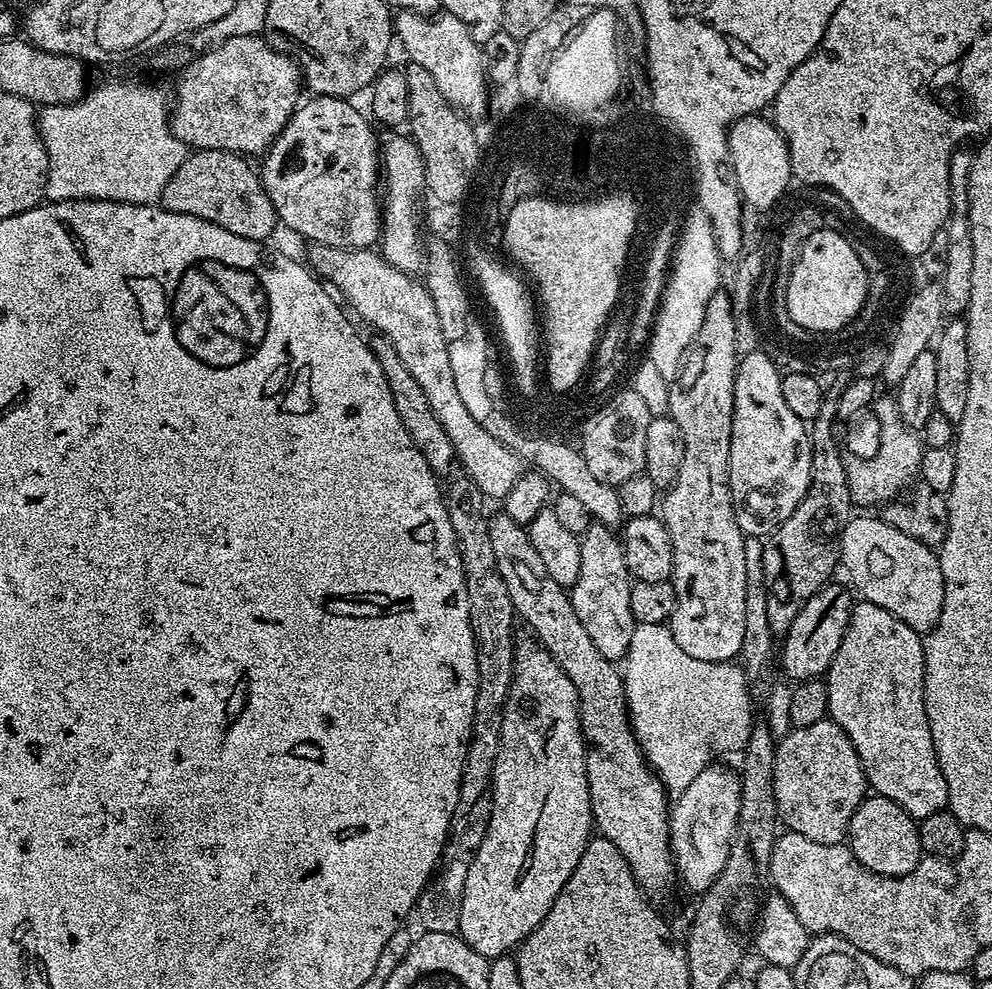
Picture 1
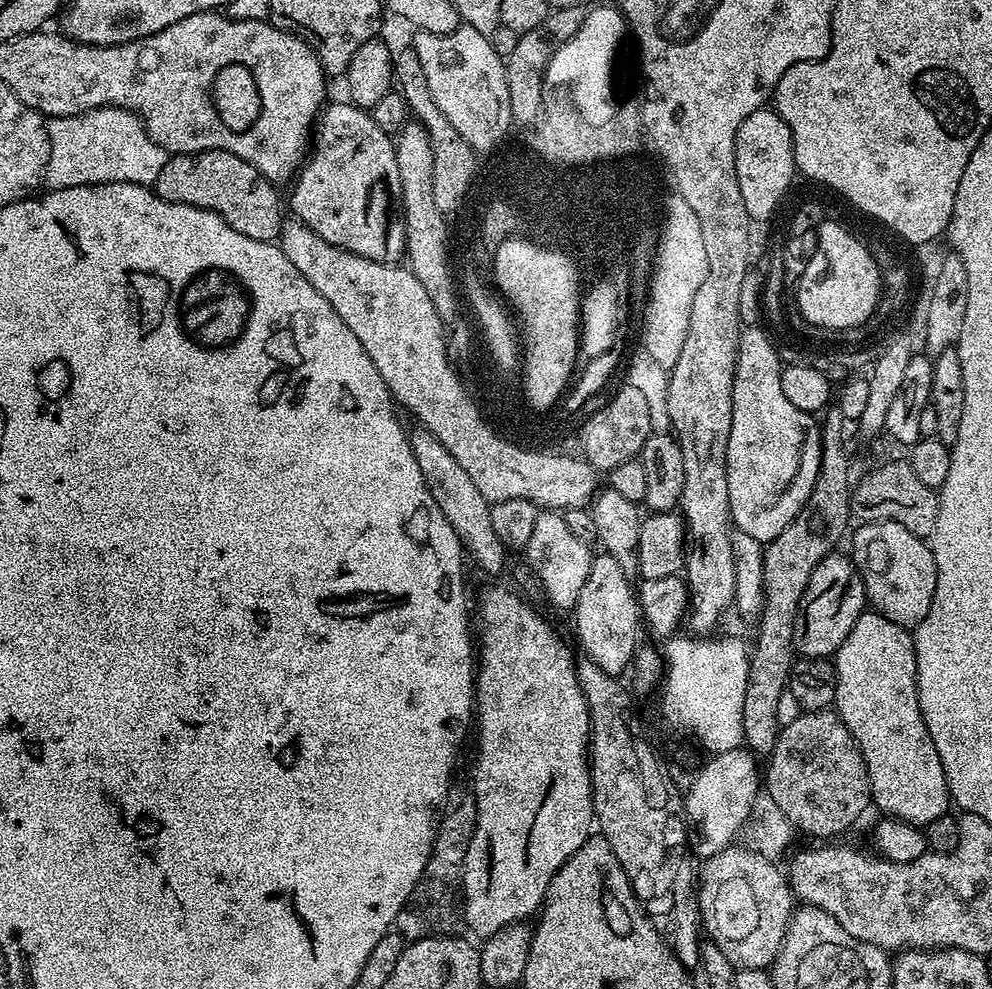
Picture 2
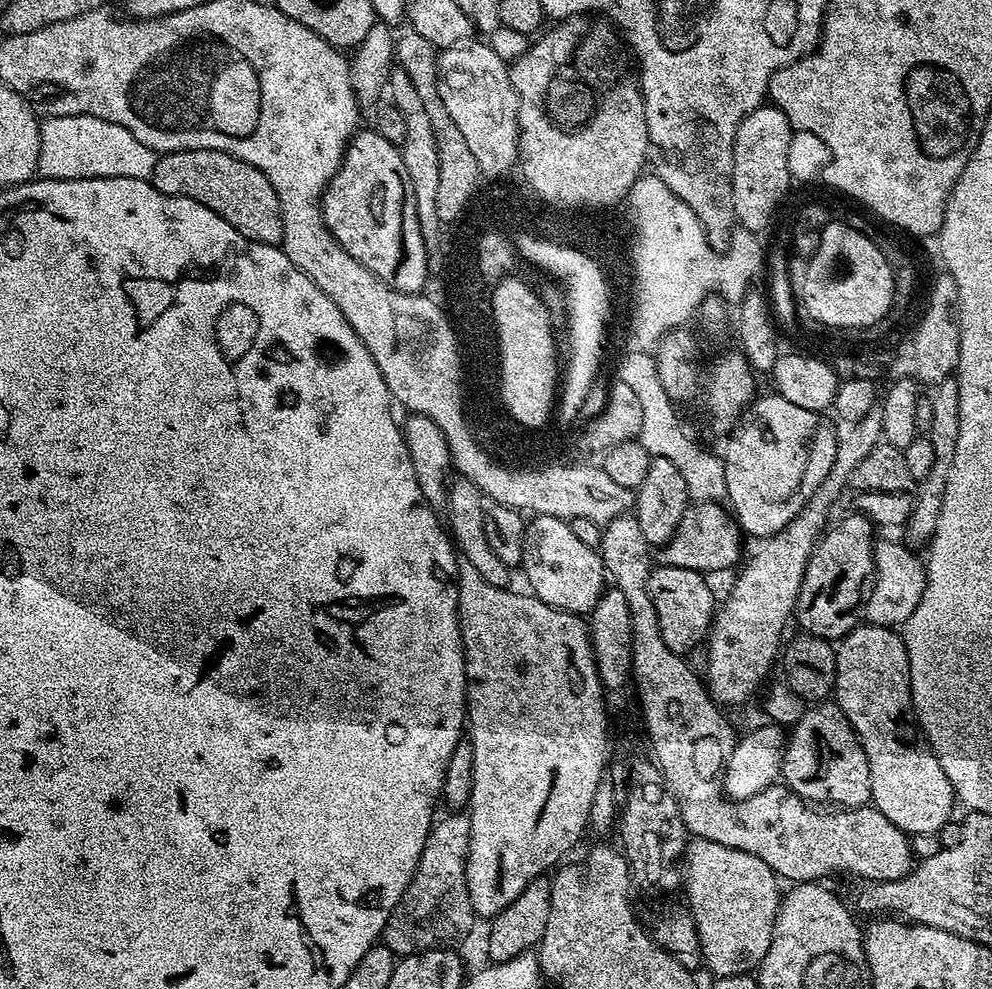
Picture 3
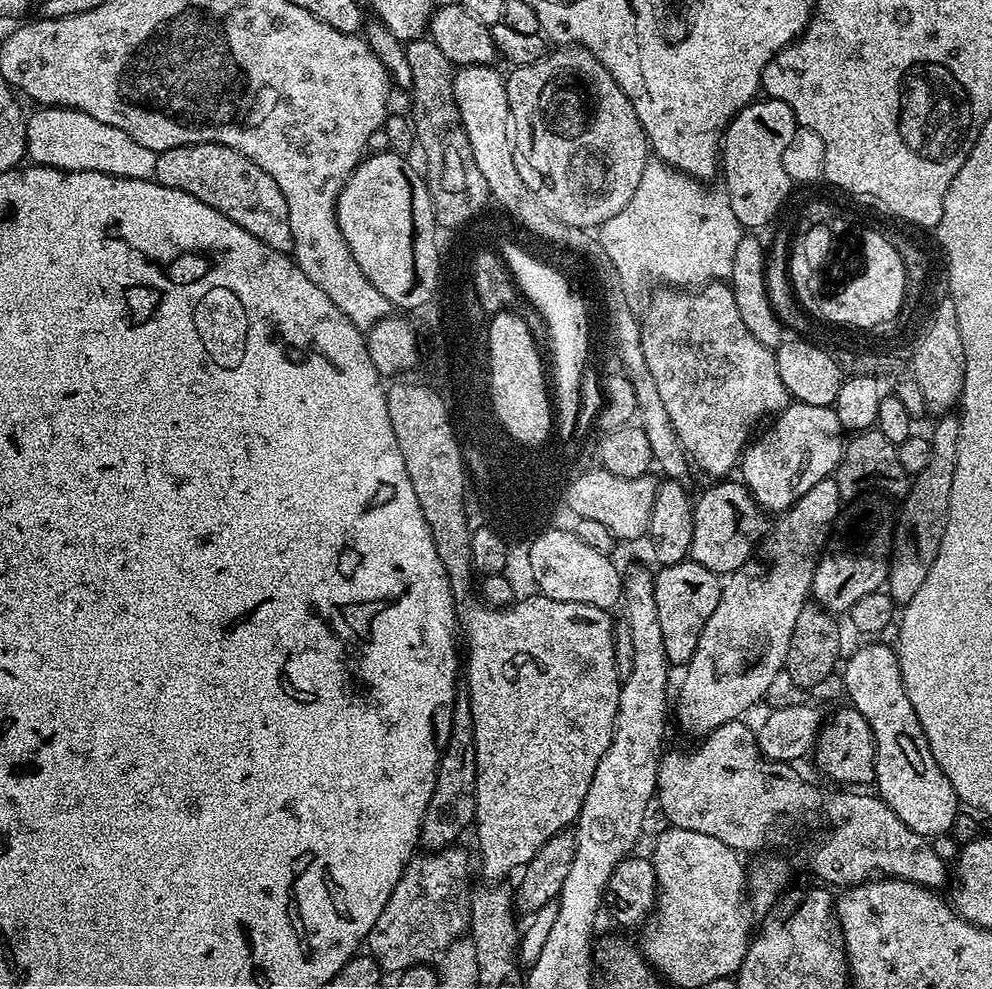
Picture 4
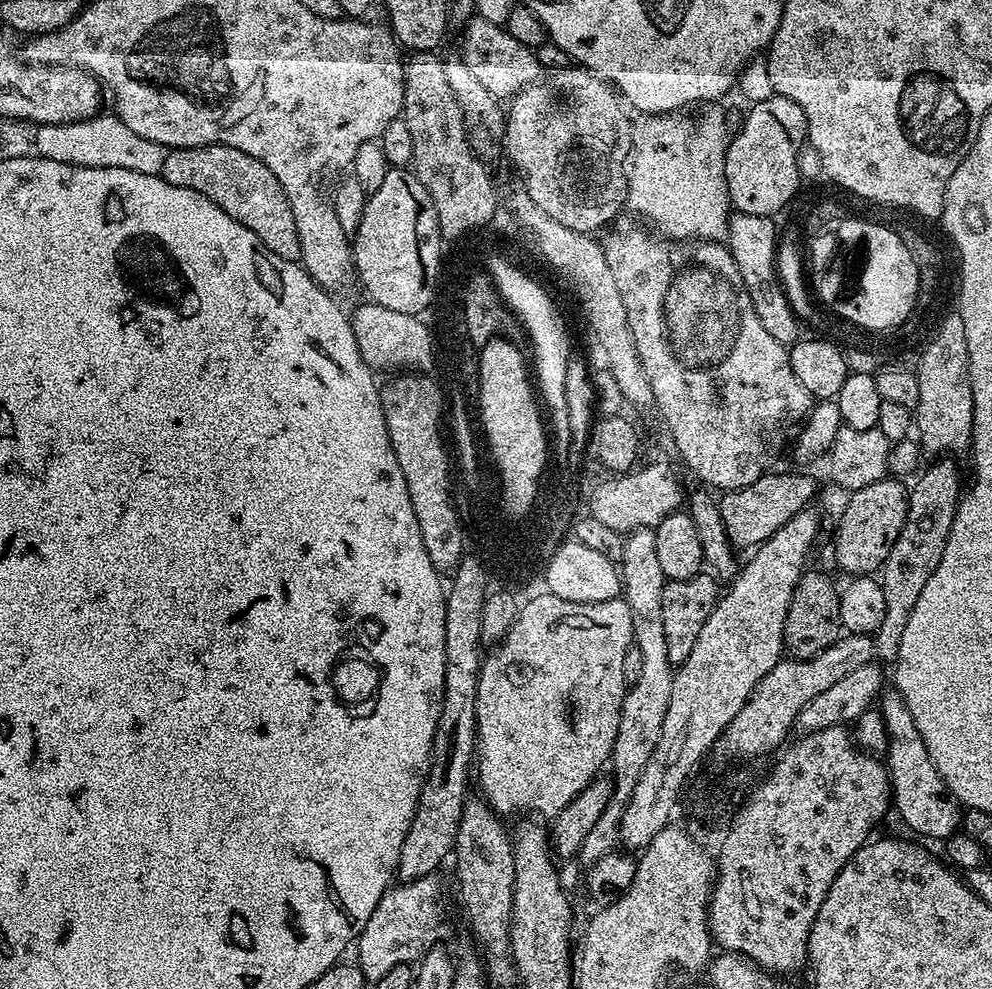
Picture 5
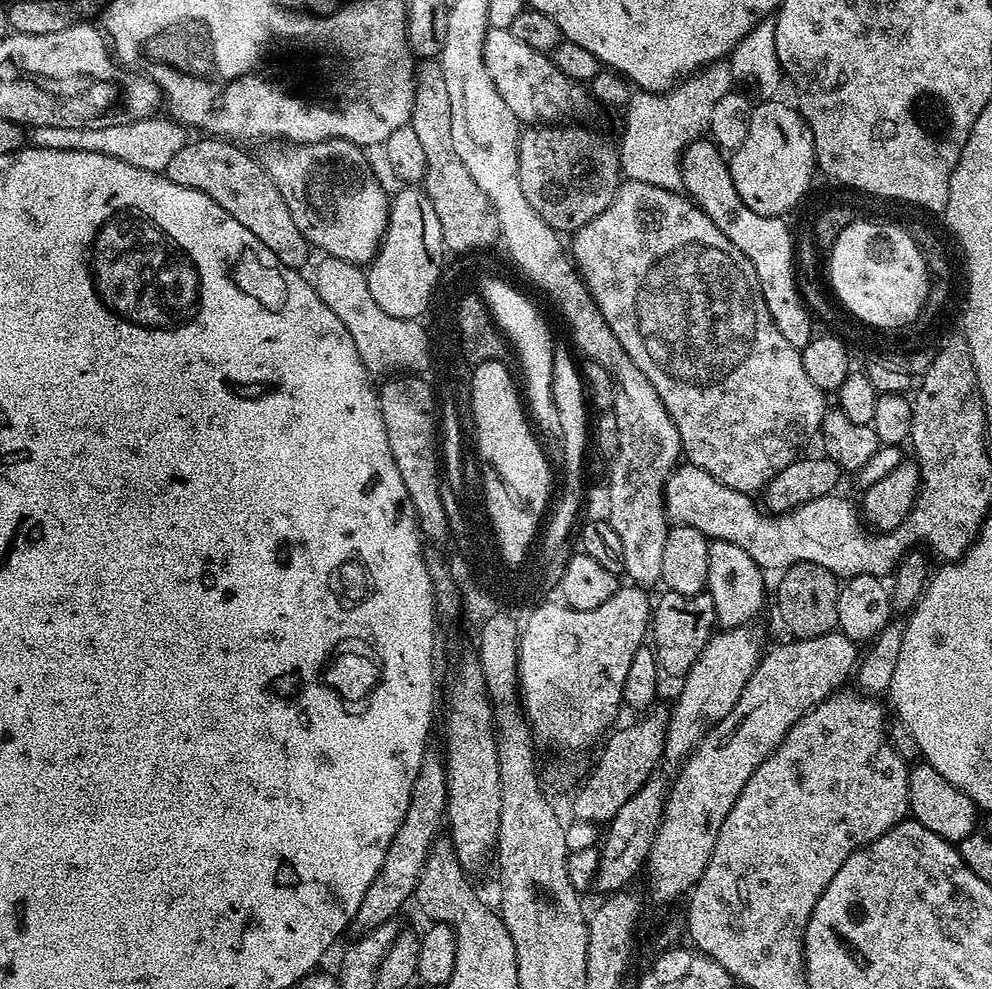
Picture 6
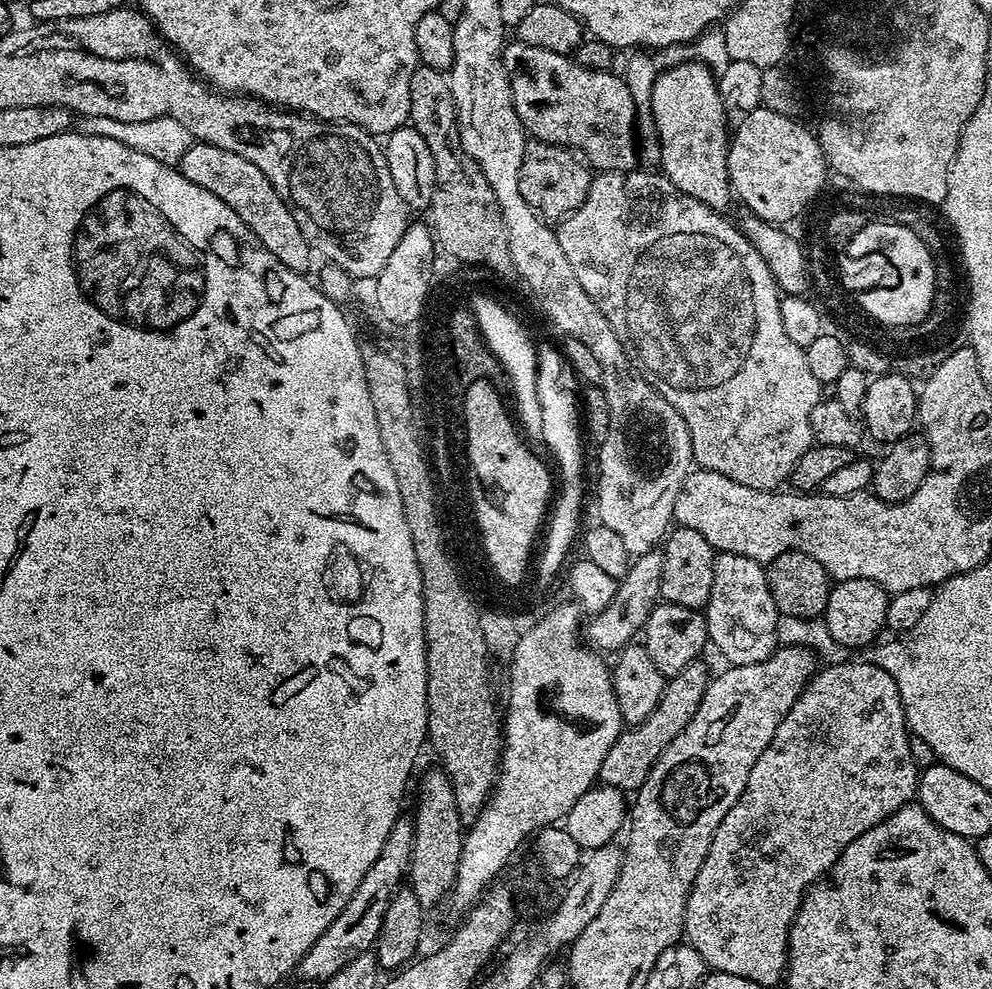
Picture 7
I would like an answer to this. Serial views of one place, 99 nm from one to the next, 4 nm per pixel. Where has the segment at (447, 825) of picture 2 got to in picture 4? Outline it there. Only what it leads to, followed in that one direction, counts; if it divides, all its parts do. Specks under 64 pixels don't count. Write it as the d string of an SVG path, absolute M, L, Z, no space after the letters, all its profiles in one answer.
M461 846L424 850L404 867L398 886L390 894L378 922L370 930L367 951L385 973L431 965L468 928L468 852Z

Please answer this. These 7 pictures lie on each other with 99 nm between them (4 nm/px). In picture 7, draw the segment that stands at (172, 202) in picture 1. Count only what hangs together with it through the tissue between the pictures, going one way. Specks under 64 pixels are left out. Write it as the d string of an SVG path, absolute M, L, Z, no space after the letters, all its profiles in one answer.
M193 142L190 150L182 154L178 171L190 178L194 186L210 190L214 198L222 198L222 202L226 202L226 206L230 206L230 210L234 210L234 214L242 218L242 222L255 234L258 242L262 242L262 246L266 246L266 250L274 254L274 258L278 258L282 266L301 274L307 273L307 268L314 261L314 253L306 242L306 234L298 230L294 214L290 214L278 190L270 186L270 178L266 178L266 174L262 174L262 170L258 170L254 162L246 162L246 158L233 154L231 150L222 150L222 146Z

